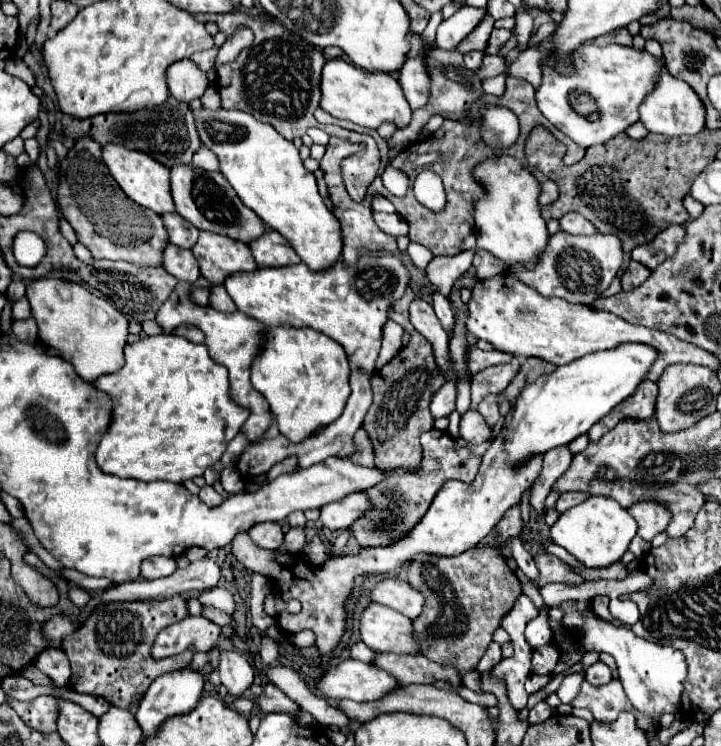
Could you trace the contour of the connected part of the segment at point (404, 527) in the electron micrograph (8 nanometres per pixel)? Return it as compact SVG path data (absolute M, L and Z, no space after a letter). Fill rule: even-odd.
M431 428L421 436L423 446L423 464L421 474L405 474L403 470L393 470L393 474L385 474L385 482L379 486L369 488L365 494L369 496L369 514L363 514L353 522L351 536L357 540L361 548L375 548L375 546L389 546L401 540L429 510L431 500L435 498L437 490L443 486L447 478L457 478L461 482L471 482L479 470L481 458L471 454L463 442L453 440L447 432Z

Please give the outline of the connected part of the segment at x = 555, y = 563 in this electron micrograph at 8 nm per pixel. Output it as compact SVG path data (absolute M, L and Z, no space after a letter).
M541 552L534 559L535 563L540 563L538 569L540 569L541 578L535 580L537 586L549 584L549 582L563 582L563 584L569 584L569 586L583 584L583 578L577 572L573 572L571 566L565 564L563 560L559 560L557 556L553 556L549 552Z

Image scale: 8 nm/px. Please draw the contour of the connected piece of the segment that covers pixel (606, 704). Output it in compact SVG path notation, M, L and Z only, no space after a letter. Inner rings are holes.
M611 680L605 686L591 686L589 682L583 682L579 694L571 702L573 708L589 708L595 720L599 722L611 722L619 716L619 712L635 712L637 726L643 730L651 728L651 720L643 714L637 714L637 710L631 706L629 698L623 692L623 686L619 680Z

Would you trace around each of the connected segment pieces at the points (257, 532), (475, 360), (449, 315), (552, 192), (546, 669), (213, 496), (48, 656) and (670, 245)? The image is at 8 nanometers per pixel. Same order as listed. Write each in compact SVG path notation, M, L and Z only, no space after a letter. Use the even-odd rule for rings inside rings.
M265 522L265 524L253 526L249 530L249 536L259 548L267 548L267 550L277 550L283 544L283 530L275 522Z
M473 348L467 356L467 366L471 374L477 374L489 366L497 366L497 364L507 364L511 362L513 356L507 352L499 352L499 350L491 350L491 352L483 352L479 348Z
M433 294L433 308L435 308L435 314L437 314L441 326L445 328L445 332L453 334L453 306L451 306L451 302L441 294Z
M533 170L533 176L537 178L537 182L541 185L541 193L538 199L540 205L549 205L556 201L559 196L559 190L555 186L555 182L545 176L545 174L537 172L537 170Z
M545 644L533 650L531 670L537 676L547 676L555 670L555 664L559 662L559 650L553 644Z
M203 486L199 492L199 498L207 504L207 506L217 506L223 502L223 496L213 488L213 486Z
M53 648L43 650L35 658L35 666L41 672L45 672L49 678L53 678L53 682L57 686L65 686L69 682L71 666L69 666L69 660L65 658L65 652L63 650L53 650Z
M669 226L661 234L657 234L649 244L637 246L631 252L631 258L647 266L649 270L655 270L661 262L665 262L677 252L677 246L683 242L683 238L685 238L683 226Z

